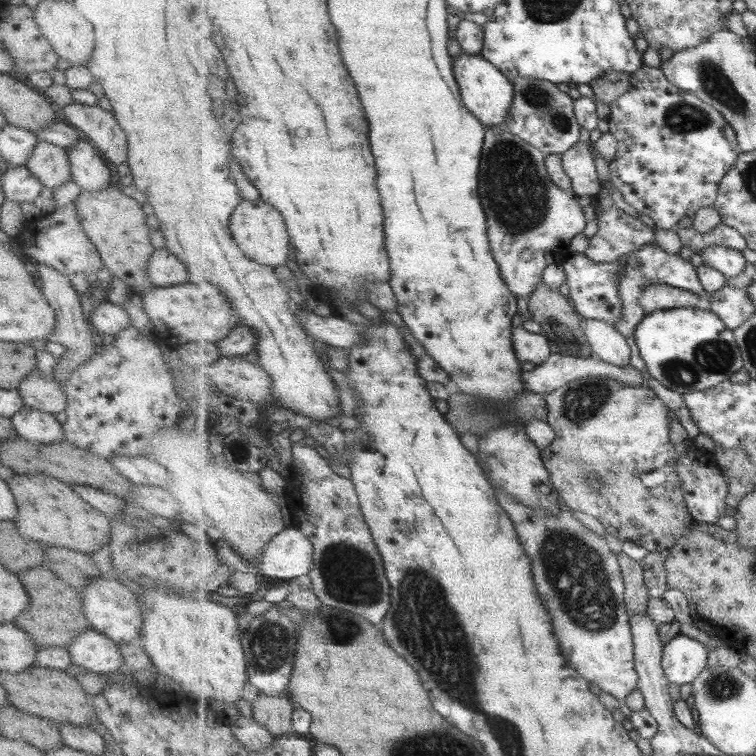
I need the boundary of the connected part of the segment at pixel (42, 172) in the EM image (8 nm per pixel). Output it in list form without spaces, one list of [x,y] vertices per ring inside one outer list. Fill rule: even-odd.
[[[38,140],[25,159],[24,167],[42,186],[55,188],[70,178],[69,161],[64,148]]]

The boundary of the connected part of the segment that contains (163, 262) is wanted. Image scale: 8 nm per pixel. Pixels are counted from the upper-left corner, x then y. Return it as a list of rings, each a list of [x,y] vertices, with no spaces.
[[[155,249],[145,265],[145,274],[153,287],[168,287],[186,282],[186,268],[167,249]]]

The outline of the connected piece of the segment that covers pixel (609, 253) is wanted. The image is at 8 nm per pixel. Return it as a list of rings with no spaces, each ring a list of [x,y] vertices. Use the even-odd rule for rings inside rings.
[[[614,206],[596,209],[596,219],[598,231],[584,252],[594,262],[615,263],[630,252],[656,242],[652,227]]]

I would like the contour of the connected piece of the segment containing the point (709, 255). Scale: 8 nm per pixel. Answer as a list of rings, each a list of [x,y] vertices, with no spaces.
[[[709,245],[702,250],[704,265],[715,268],[727,278],[733,278],[747,268],[743,252],[721,245]]]

